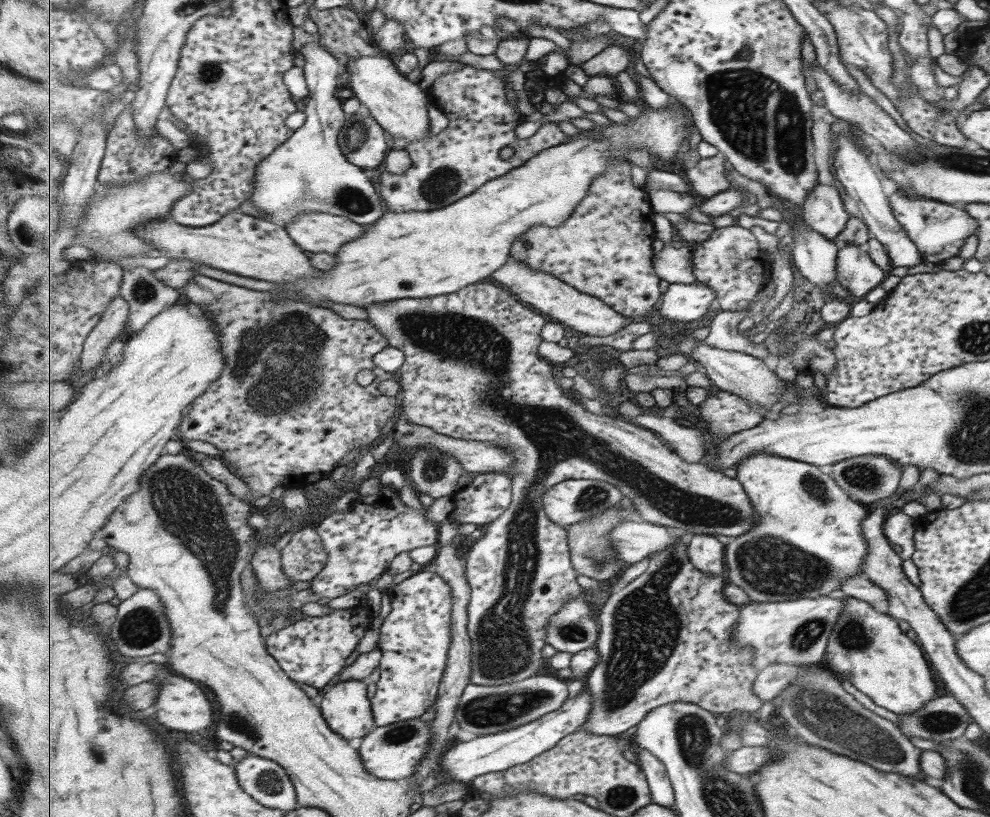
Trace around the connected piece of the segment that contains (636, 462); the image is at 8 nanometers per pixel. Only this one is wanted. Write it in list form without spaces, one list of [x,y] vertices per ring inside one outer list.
[[[477,283],[469,285],[467,290],[460,290],[458,293],[449,294],[449,296],[439,296],[431,298],[404,298],[401,301],[389,301],[367,305],[366,314],[368,320],[387,336],[390,346],[406,352],[406,363],[398,373],[398,382],[401,385],[400,396],[403,398],[401,404],[401,414],[404,414],[413,424],[428,426],[436,430],[439,434],[445,434],[454,438],[463,440],[480,440],[481,442],[490,442],[499,448],[506,448],[514,452],[517,464],[513,466],[512,489],[513,498],[509,508],[497,520],[490,522],[484,527],[484,535],[478,539],[470,548],[466,557],[467,574],[469,584],[471,585],[472,599],[469,604],[469,622],[468,633],[472,640],[472,679],[471,683],[479,683],[483,686],[503,686],[513,682],[521,682],[527,678],[539,674],[539,670],[545,664],[543,658],[543,648],[547,646],[547,631],[552,617],[567,605],[572,598],[584,596],[588,592],[577,584],[578,571],[574,569],[572,552],[570,551],[570,541],[568,529],[557,523],[554,523],[547,514],[543,504],[544,494],[556,484],[571,479],[593,479],[609,482],[609,484],[618,486],[625,498],[633,501],[635,508],[641,516],[641,520],[647,521],[664,527],[683,528],[697,534],[725,535],[727,537],[738,537],[750,531],[756,523],[757,510],[754,509],[754,503],[751,502],[750,495],[744,489],[742,482],[737,478],[729,478],[721,471],[711,469],[706,462],[691,464],[685,462],[684,458],[679,457],[674,450],[669,450],[665,440],[652,430],[641,427],[631,421],[624,421],[617,415],[593,414],[585,410],[581,404],[575,404],[563,389],[557,386],[553,368],[539,358],[539,346],[543,341],[543,328],[548,323],[541,314],[535,314],[531,308],[523,306],[521,300],[517,302],[517,296],[513,300],[512,292],[507,292],[507,288],[499,288],[495,284]]]

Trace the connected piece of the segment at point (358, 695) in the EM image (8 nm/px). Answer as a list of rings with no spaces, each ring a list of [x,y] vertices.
[[[348,680],[333,684],[322,696],[323,716],[347,740],[366,737],[378,726],[367,694],[366,680]]]

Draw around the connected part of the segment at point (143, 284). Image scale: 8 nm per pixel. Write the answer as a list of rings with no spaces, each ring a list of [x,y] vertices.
[[[145,264],[124,273],[121,295],[130,304],[129,334],[135,335],[163,309],[179,300],[180,289],[167,286]]]

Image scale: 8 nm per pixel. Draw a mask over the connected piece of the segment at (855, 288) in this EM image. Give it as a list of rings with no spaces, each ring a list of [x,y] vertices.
[[[844,244],[836,254],[836,281],[849,292],[852,301],[861,299],[884,279],[883,271],[861,246]]]

